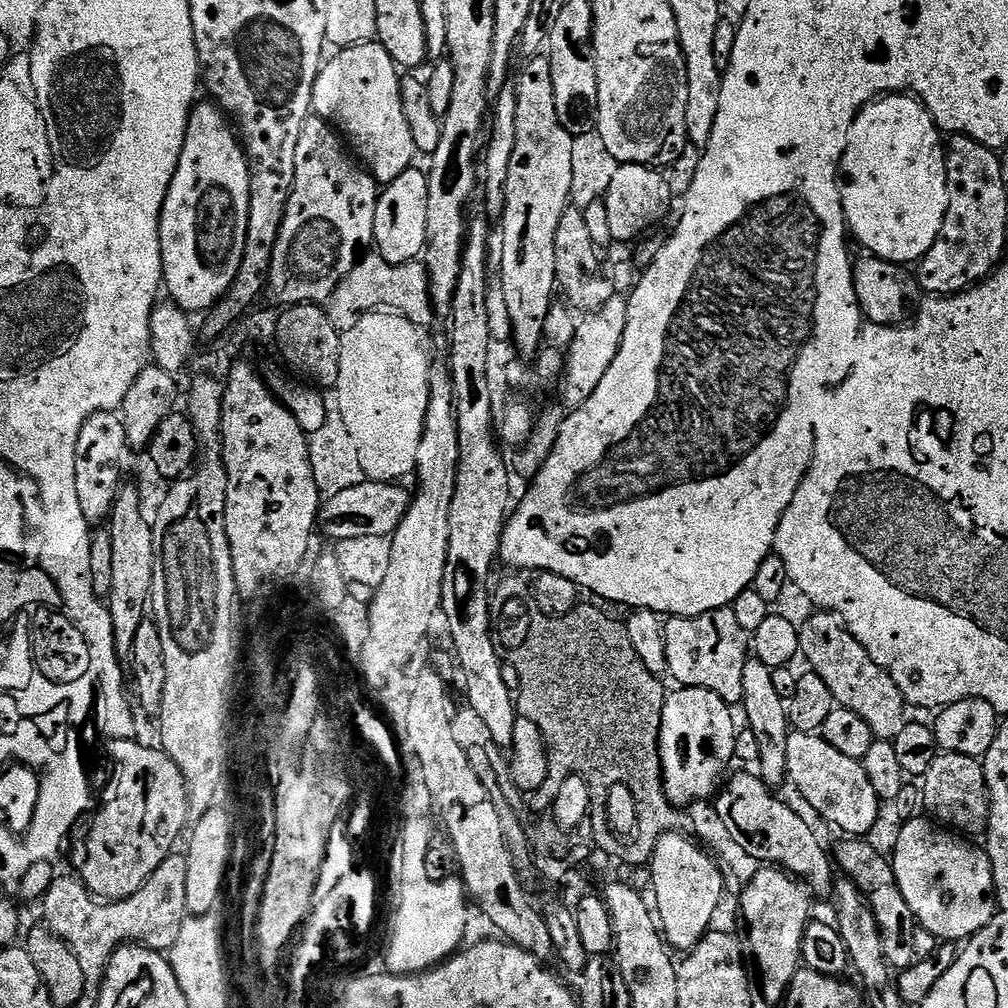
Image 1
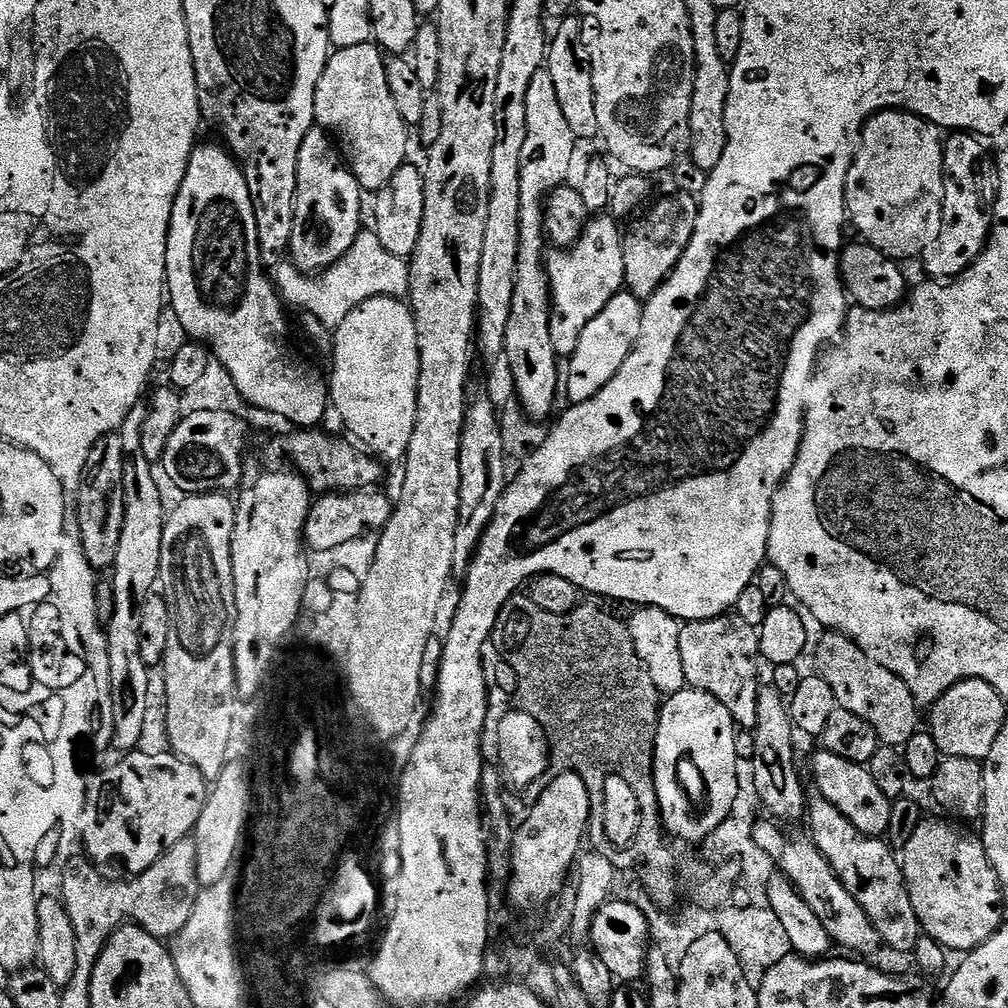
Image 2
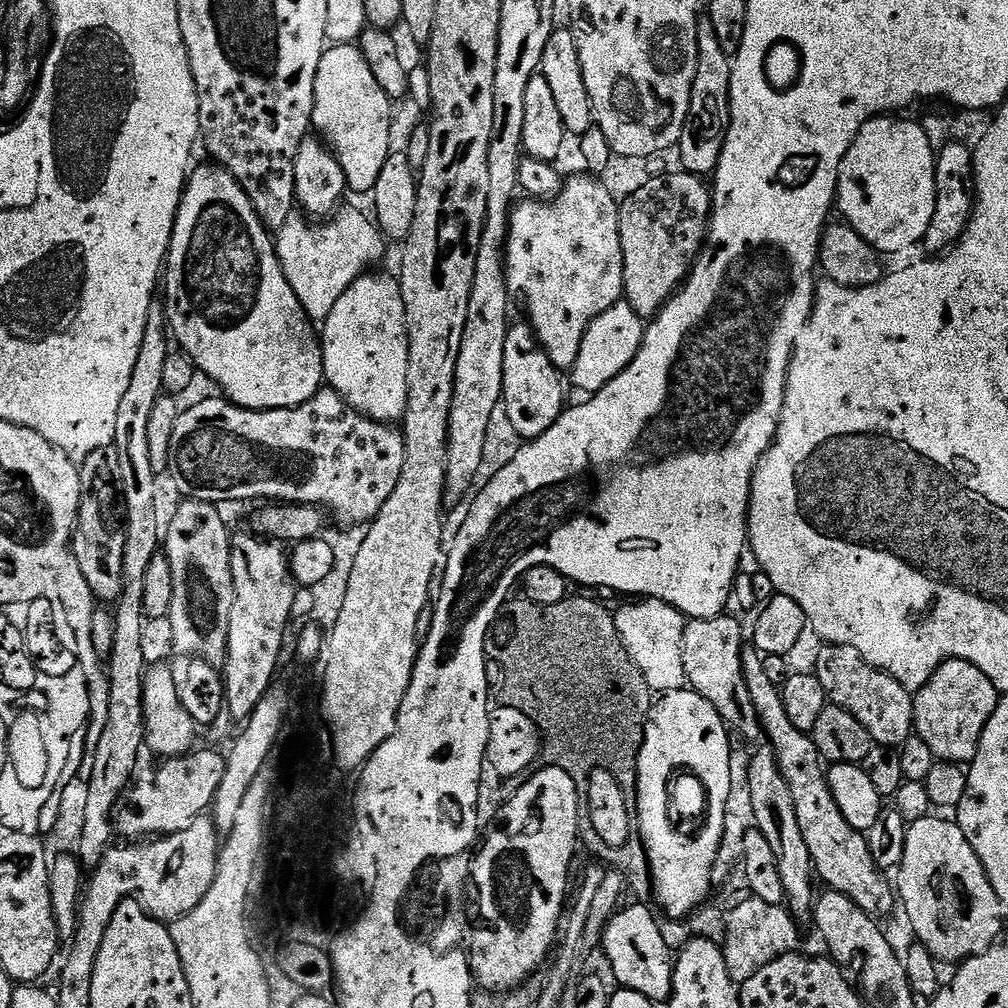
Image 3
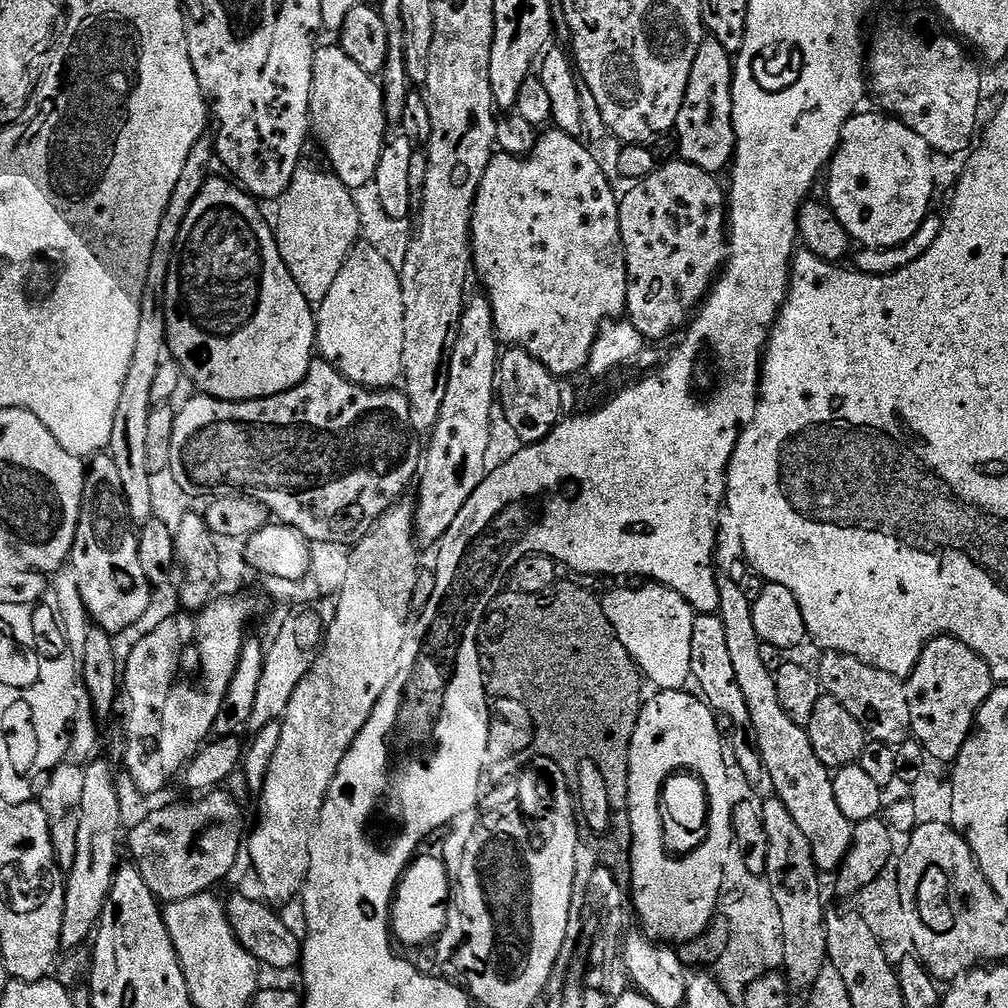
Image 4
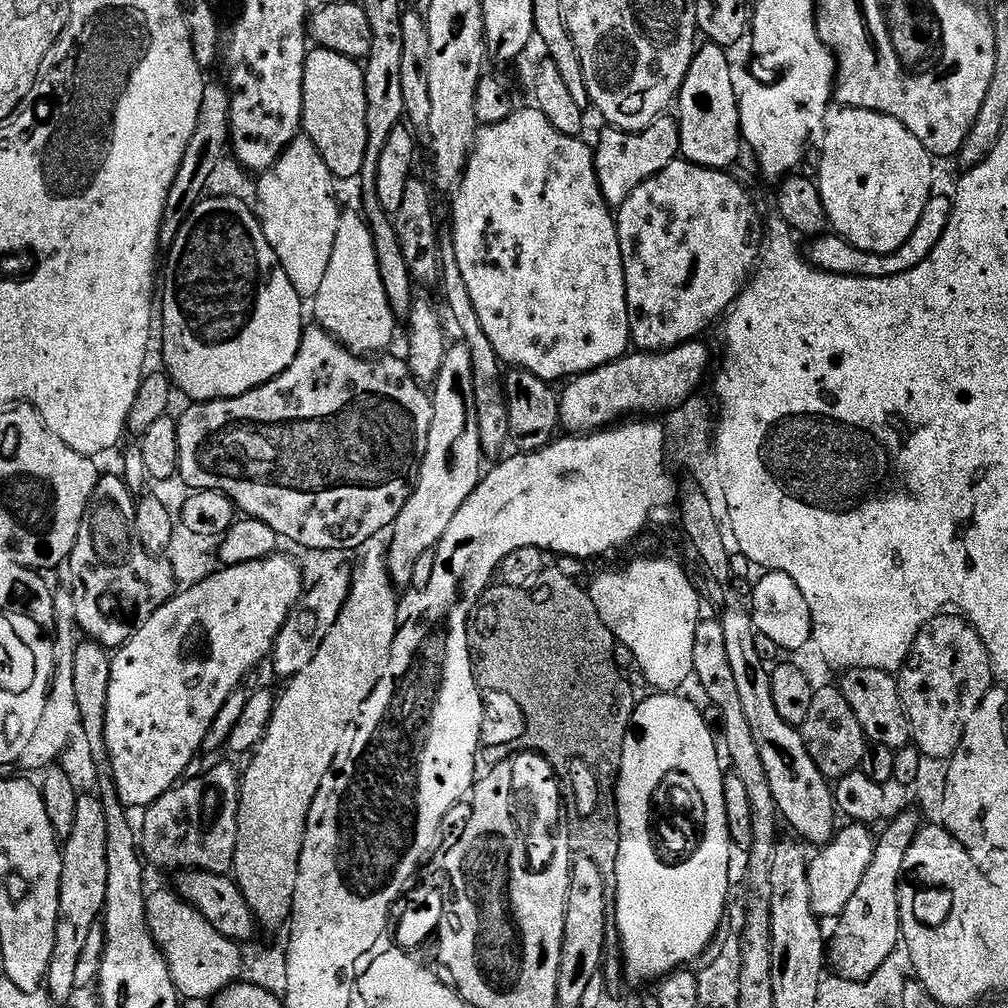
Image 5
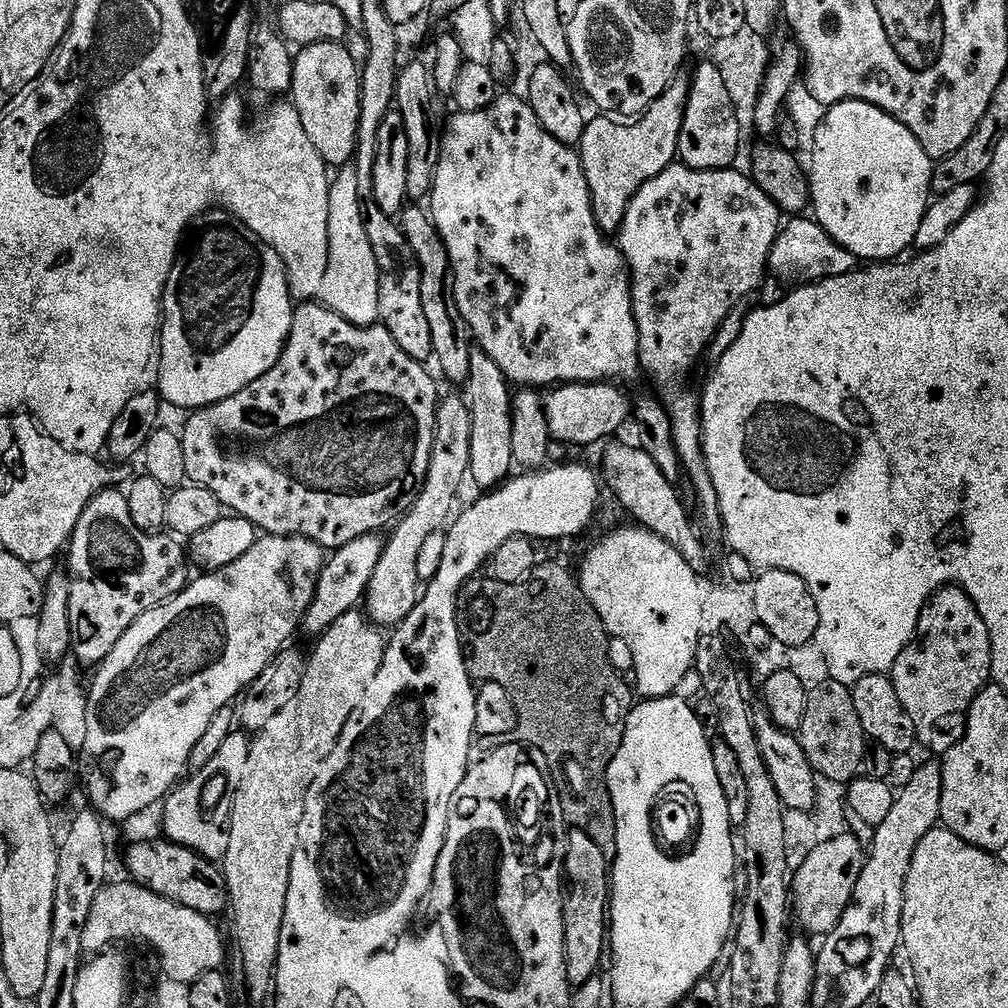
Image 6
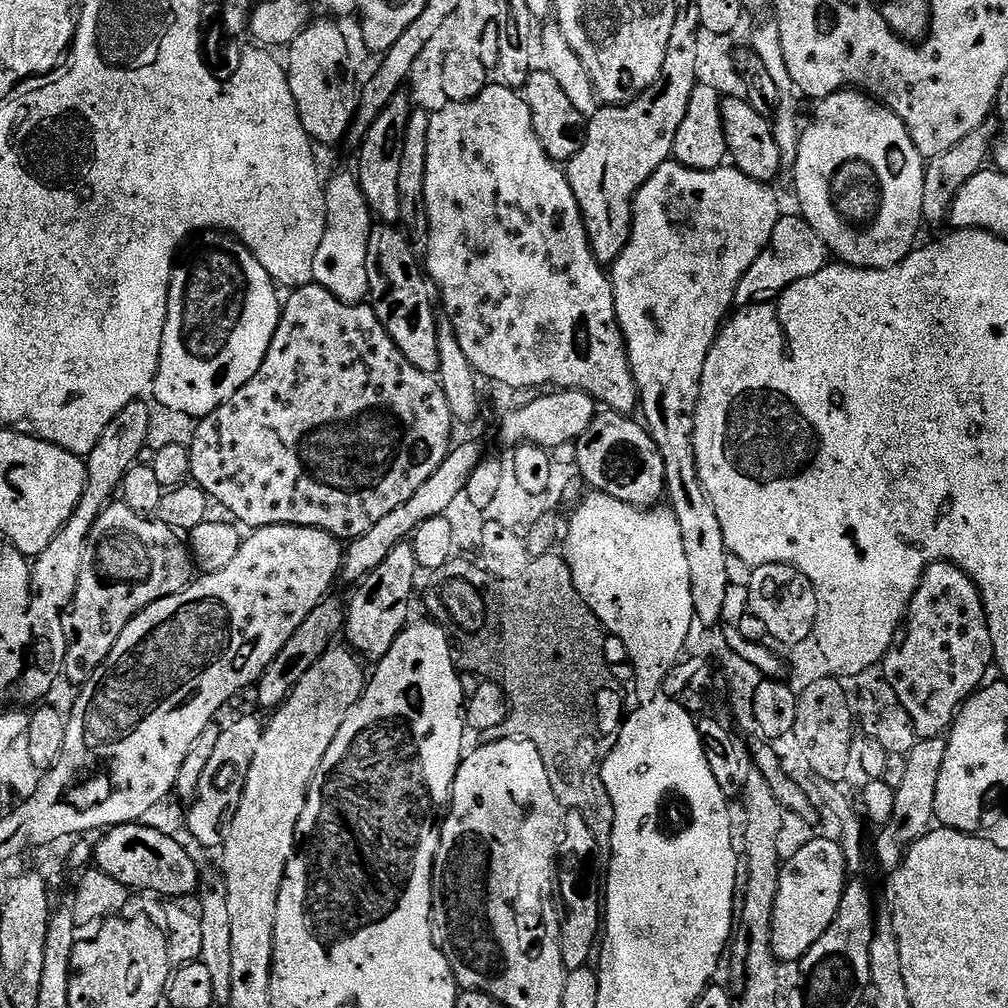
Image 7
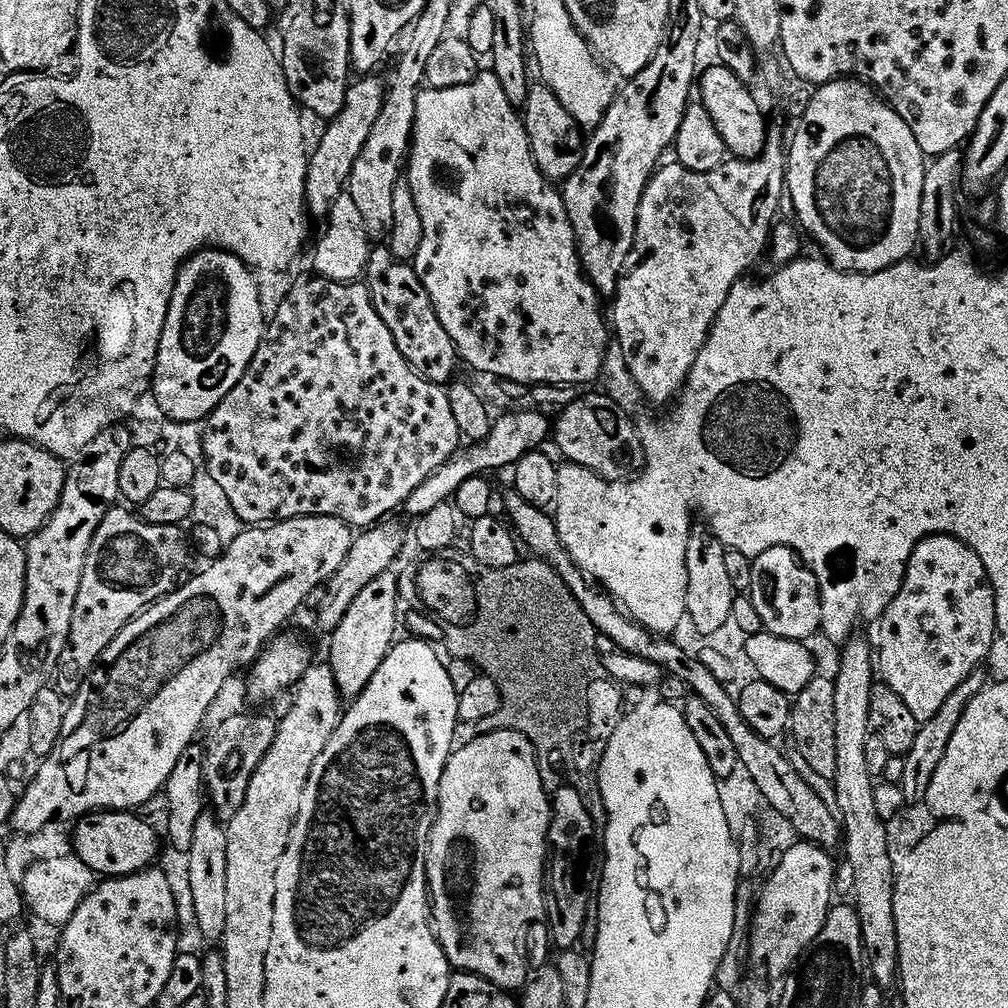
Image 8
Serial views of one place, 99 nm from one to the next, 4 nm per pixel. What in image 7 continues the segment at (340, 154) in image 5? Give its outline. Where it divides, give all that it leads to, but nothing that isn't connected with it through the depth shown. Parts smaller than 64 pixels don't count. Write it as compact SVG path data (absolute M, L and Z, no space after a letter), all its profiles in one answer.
M313 19L302 34L294 38L287 49L286 59L290 94L294 94L306 134L317 145L336 144L347 137L358 103L358 88L352 85L352 72L348 69L348 40L336 25L339 23L335 19L327 19Z

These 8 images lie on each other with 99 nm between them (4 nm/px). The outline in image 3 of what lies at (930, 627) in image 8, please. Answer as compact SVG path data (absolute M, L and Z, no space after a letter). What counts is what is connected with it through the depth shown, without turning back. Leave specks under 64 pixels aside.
M948 660L945 664L940 664L938 670L930 678L930 682L926 682L926 686L922 686L920 691L915 693L912 702L912 722L915 735L920 736L922 742L926 742L926 746L930 746L937 761L967 765L976 757L982 730L990 714L994 714L1000 698L1001 693L997 692L994 682L990 682L990 678L986 678L986 674L978 670L978 666L965 660Z

